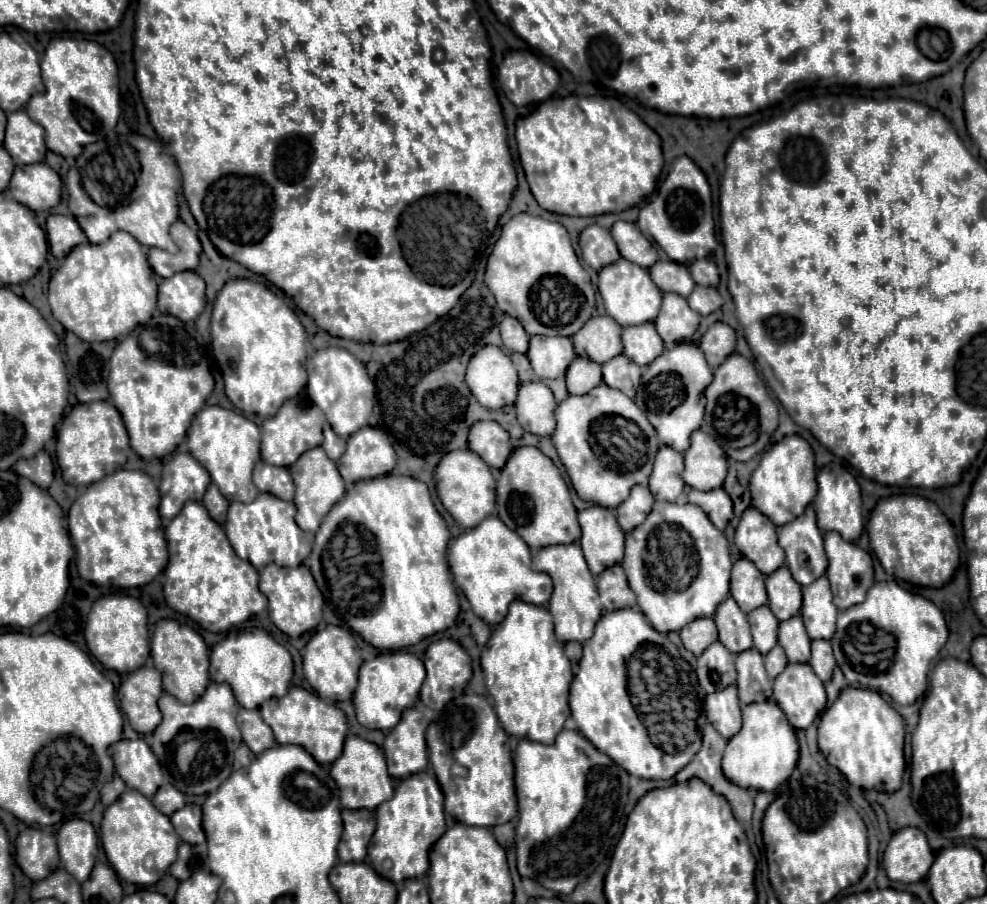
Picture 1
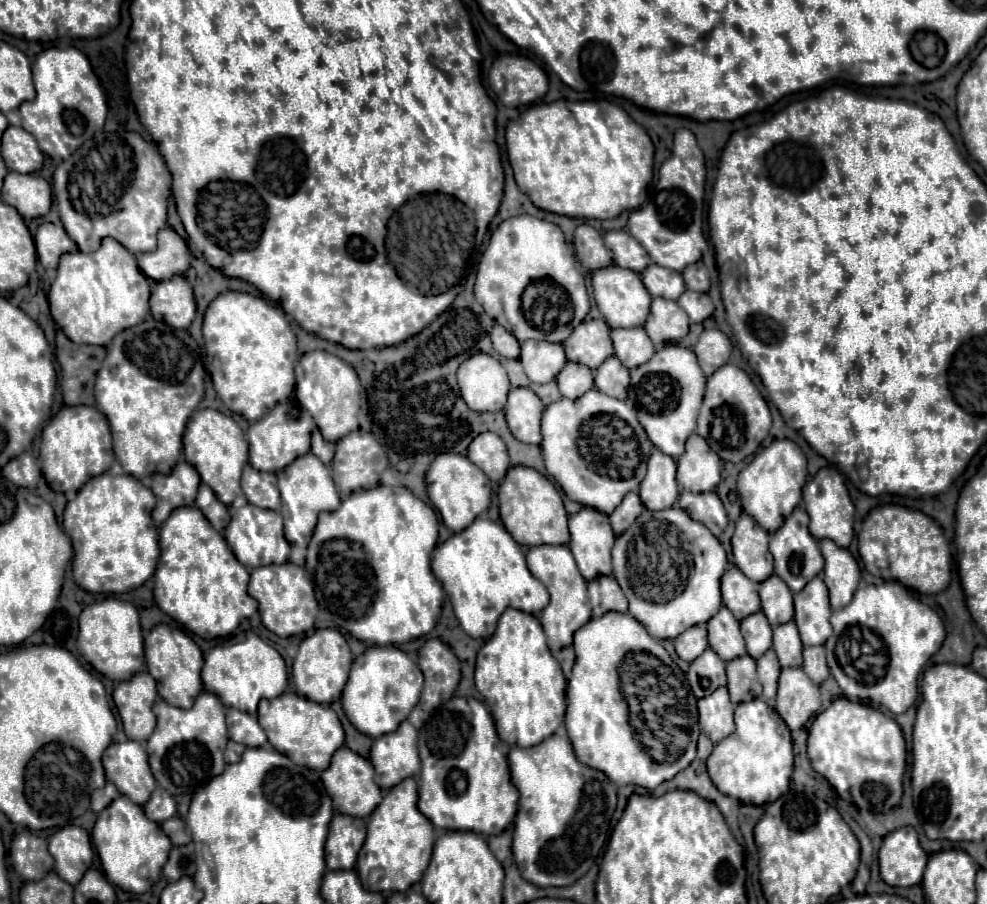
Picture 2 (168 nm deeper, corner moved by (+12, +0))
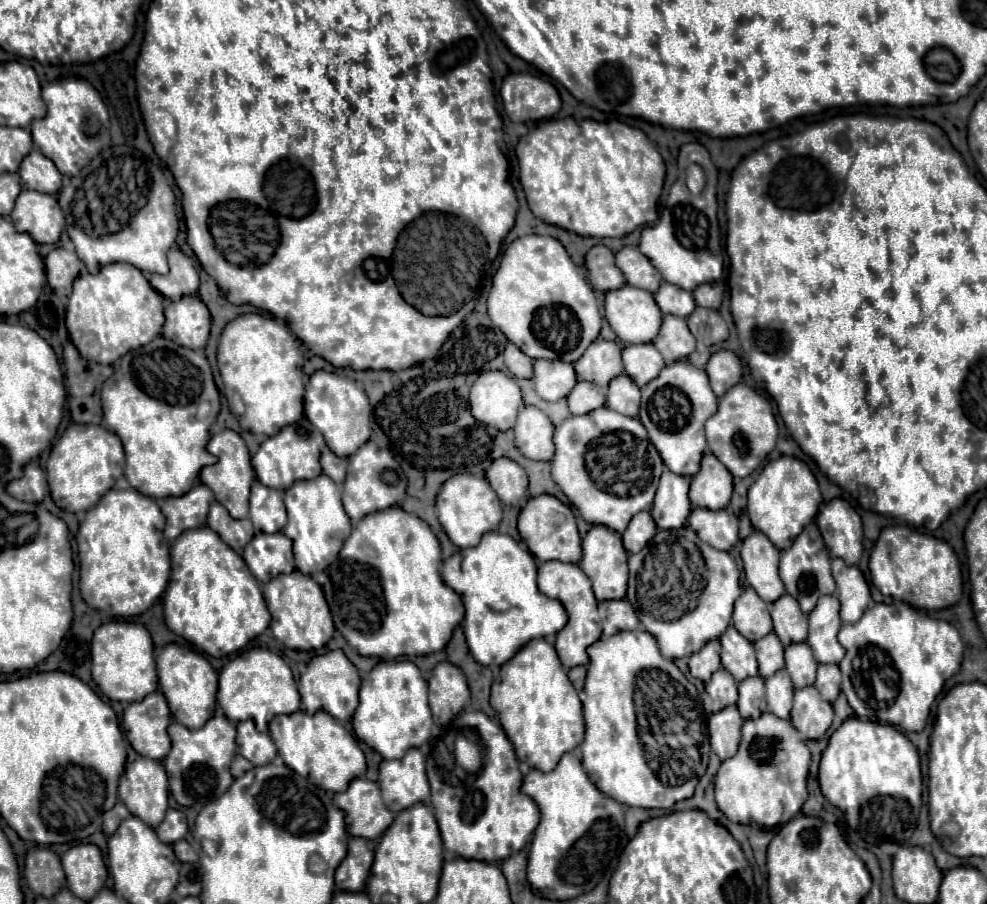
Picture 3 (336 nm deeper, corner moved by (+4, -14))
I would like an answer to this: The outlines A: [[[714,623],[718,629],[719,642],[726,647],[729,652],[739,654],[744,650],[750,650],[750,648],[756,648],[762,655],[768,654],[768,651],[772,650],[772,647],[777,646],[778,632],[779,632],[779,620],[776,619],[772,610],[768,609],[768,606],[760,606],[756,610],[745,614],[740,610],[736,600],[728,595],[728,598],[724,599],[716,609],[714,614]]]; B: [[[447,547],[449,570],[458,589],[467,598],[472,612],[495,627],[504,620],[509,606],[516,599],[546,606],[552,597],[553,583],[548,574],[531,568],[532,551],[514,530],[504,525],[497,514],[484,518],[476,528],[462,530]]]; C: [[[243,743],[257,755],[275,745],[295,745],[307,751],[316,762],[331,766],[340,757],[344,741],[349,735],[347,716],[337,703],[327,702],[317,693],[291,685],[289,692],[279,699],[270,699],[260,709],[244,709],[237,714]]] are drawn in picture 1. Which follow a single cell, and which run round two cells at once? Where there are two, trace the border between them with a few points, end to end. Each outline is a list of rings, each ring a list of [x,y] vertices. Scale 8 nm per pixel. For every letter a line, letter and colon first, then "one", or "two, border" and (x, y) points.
A: two, border (747, 615), (750, 631), (753, 646)
B: one
C: two, border (259, 709), (259, 714), (271, 729), (277, 744)

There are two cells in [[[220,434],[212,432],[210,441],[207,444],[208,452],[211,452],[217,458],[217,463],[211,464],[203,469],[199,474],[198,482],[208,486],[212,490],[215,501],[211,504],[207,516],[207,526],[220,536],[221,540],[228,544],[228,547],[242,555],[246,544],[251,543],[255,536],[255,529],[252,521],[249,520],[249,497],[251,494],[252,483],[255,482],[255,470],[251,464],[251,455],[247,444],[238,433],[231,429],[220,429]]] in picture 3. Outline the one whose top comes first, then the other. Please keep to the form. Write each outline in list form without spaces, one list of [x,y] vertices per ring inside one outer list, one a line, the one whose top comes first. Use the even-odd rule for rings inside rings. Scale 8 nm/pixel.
[[[220,429],[220,434],[212,432],[207,444],[208,452],[217,458],[217,463],[211,464],[199,474],[198,482],[212,490],[215,501],[228,509],[233,519],[249,518],[249,497],[252,483],[255,482],[255,470],[251,464],[251,455],[247,444],[238,433],[231,429]]]
[[[213,501],[207,516],[207,526],[220,536],[228,547],[242,555],[246,544],[251,543],[255,529],[249,518],[235,520],[218,501]]]

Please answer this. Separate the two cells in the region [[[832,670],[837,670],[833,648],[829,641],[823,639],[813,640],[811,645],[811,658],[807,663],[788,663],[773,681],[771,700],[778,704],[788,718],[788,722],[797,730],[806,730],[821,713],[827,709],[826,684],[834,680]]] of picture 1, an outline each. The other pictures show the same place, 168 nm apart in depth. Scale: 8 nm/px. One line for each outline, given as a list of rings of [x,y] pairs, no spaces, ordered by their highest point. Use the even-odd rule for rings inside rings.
[[[823,639],[813,640],[811,645],[811,658],[809,659],[810,667],[814,669],[817,678],[827,684],[834,680],[832,670],[837,670],[837,663],[834,657],[833,648],[829,641]]]
[[[788,663],[773,681],[771,700],[778,704],[788,718],[788,722],[797,730],[806,730],[821,713],[827,709],[826,684],[817,678],[814,669],[807,663]]]

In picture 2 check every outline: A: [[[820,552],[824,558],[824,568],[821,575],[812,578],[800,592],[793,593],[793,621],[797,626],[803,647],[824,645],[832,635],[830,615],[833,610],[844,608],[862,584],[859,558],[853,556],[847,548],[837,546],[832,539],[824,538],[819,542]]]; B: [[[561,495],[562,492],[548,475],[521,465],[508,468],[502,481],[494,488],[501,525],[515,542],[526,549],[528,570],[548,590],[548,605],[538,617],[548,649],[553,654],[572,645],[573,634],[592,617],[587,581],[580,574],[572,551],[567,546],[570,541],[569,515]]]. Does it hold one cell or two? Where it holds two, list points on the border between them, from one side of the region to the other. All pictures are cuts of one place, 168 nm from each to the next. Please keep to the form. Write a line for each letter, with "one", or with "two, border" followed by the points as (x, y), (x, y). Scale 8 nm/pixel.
A: two, border (821, 575), (828, 592), (829, 606), (832, 611)
B: two, border (566, 545), (541, 544), (525, 548)

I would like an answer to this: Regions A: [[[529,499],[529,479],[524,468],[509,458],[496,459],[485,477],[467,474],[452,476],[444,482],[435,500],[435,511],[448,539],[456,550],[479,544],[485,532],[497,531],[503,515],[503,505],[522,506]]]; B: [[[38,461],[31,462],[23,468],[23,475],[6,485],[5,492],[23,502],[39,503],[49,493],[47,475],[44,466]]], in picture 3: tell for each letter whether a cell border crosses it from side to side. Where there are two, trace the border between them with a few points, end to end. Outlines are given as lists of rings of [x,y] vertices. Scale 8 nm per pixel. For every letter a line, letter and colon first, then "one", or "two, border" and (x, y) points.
A: two, border (485, 477), (491, 489), (503, 504)
B: one

